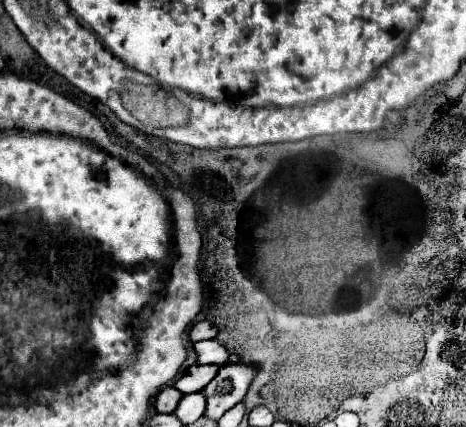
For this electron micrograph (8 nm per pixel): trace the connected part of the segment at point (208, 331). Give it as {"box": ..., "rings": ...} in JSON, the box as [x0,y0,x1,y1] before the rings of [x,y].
{"box":[190,320,218,342],"rings":[[[204,320],[204,322],[194,324],[194,328],[190,330],[190,340],[192,340],[192,342],[198,342],[198,340],[212,340],[212,338],[216,338],[216,334],[218,334],[218,328],[216,328],[212,322]]]}

